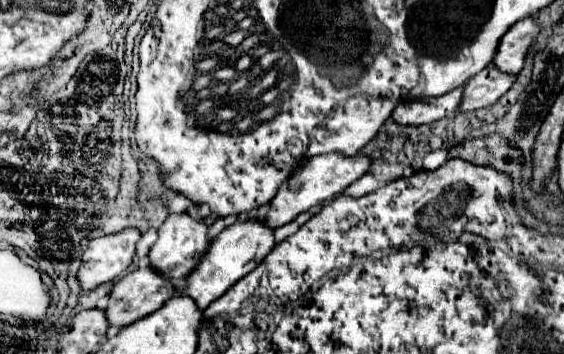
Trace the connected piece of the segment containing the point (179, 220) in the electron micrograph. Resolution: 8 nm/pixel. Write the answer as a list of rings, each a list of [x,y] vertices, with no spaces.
[[[188,212],[180,214],[168,214],[164,224],[158,228],[158,240],[150,248],[150,264],[162,272],[166,278],[176,280],[176,278],[186,278],[196,266],[186,266],[190,260],[202,260],[206,250],[212,244],[212,238],[208,236],[210,224],[206,224],[206,218],[194,218]]]

